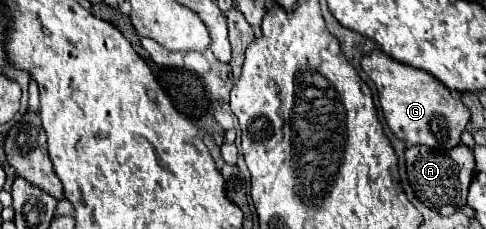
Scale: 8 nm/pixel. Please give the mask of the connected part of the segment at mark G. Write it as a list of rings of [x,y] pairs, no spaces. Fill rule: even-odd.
[[[380,49],[362,59],[362,69],[378,89],[380,105],[390,131],[408,147],[426,145],[434,149],[452,149],[460,143],[460,135],[470,121],[470,111],[436,77],[394,61]]]

